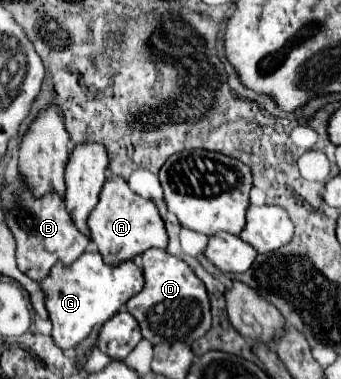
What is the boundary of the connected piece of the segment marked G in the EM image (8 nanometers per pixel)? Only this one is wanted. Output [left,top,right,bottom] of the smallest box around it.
[40,251,144,349]

